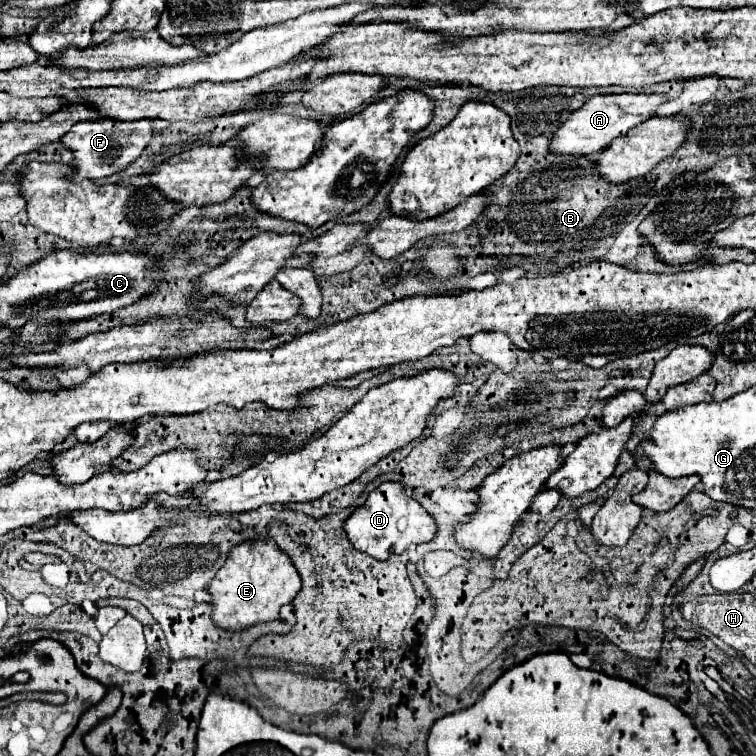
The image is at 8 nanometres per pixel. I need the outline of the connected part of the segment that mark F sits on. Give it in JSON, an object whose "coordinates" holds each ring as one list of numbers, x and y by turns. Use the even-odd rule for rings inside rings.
{"coordinates":[[104,117,98,121,80,121,72,125,72,129,60,141,66,149,74,153,74,163,70,167,76,169,76,175,72,175,72,179,84,181,84,179,102,179,126,169,130,163,134,163,140,157,150,137,152,131,146,129,140,121,124,123,124,121,114,121]]}

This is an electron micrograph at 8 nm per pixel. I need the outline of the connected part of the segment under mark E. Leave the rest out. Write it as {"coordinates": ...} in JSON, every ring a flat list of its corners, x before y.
{"coordinates":[[248,541,230,549,224,567,210,581,212,595,212,621,228,631,242,631,254,623,278,619,280,607,292,603,300,591,302,581,290,557,272,541]]}

